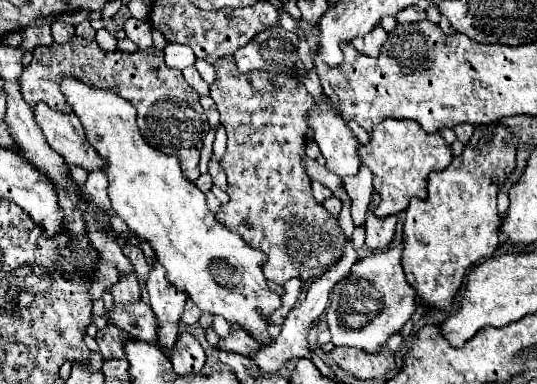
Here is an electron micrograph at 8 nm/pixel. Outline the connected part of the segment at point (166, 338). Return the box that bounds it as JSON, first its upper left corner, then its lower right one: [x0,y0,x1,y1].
[146,263,188,347]

